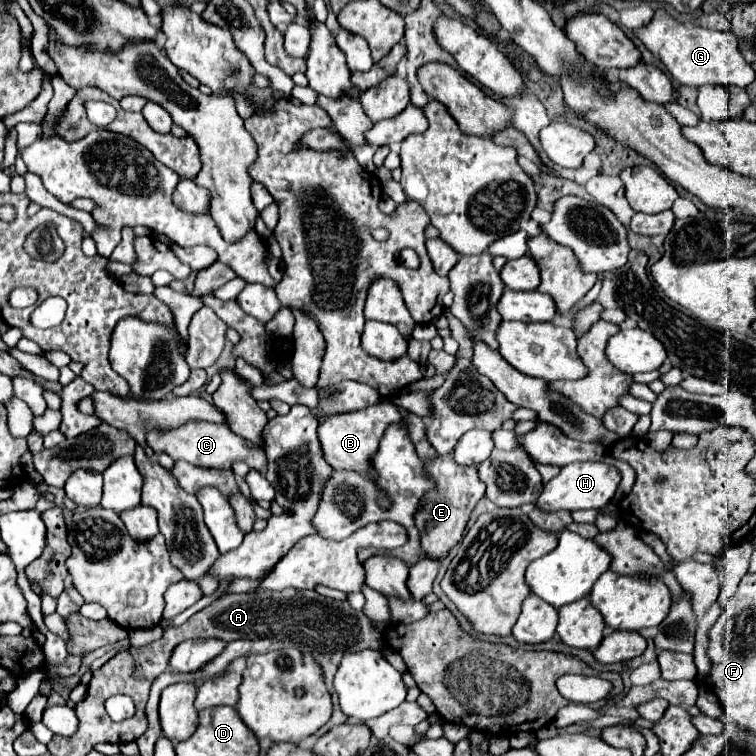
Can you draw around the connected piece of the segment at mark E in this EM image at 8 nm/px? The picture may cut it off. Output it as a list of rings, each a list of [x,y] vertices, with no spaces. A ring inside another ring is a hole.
[[[453,454],[427,460],[423,468],[435,482],[435,488],[421,498],[415,514],[415,526],[421,534],[421,550],[425,550],[425,558],[441,562],[443,558],[447,558],[449,550],[463,538],[463,530],[475,504],[485,496],[485,484],[477,478],[475,466],[461,466],[453,462]]]

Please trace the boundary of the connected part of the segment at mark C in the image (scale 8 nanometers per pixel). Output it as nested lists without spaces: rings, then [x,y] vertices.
[[[187,422],[185,426],[167,432],[153,430],[153,434],[147,434],[147,444],[153,448],[153,452],[165,452],[173,460],[187,460],[195,466],[231,468],[231,464],[237,460],[243,460],[249,468],[257,468],[259,472],[265,472],[267,466],[267,456],[261,448],[245,442],[243,438],[233,434],[227,426],[217,426],[211,422]]]

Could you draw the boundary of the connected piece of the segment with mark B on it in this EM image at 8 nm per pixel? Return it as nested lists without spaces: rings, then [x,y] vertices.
[[[383,402],[359,412],[327,418],[323,424],[319,424],[319,440],[325,452],[325,460],[335,470],[357,472],[369,480],[377,480],[377,472],[373,468],[373,454],[377,452],[379,442],[389,424],[401,424],[401,414],[397,412],[395,404],[383,404]]]

